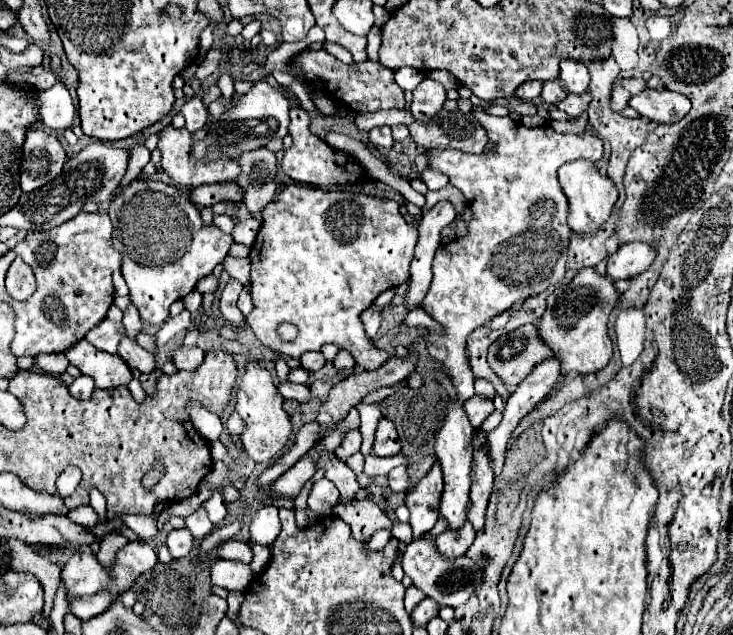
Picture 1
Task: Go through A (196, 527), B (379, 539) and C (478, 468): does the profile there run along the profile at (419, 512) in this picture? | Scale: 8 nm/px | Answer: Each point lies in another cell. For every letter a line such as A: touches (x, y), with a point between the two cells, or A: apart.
A: apart
B: apart
C: apart

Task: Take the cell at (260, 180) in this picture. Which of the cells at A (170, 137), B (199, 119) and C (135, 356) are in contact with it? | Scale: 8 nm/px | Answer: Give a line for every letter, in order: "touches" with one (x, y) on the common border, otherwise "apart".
A: touches (239, 169)
B: apart
C: apart

